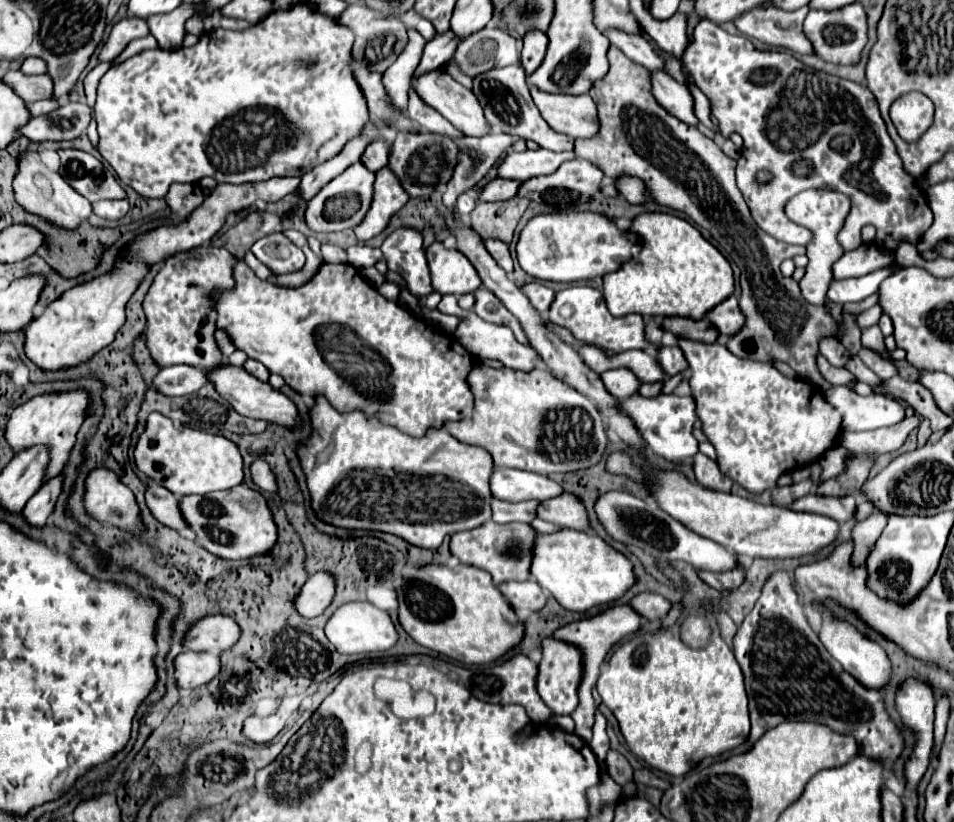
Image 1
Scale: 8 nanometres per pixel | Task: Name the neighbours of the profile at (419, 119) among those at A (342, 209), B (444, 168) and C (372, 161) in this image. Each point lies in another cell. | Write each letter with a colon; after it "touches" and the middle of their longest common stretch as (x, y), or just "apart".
A: apart
B: touches (437, 133)
C: apart

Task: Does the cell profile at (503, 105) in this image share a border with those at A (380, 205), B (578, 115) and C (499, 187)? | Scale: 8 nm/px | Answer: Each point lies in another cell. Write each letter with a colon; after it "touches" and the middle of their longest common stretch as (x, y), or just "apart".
A: apart
B: touches (542, 116)
C: apart

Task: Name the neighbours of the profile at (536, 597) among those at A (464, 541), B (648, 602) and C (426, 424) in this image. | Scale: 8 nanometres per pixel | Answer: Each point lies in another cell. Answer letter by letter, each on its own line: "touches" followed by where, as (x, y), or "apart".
A: touches (515, 580)
B: apart
C: apart

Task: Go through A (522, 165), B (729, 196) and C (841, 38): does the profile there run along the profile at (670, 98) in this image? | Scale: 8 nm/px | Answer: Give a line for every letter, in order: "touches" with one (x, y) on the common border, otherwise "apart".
A: apart
B: touches (665, 108)
C: apart

